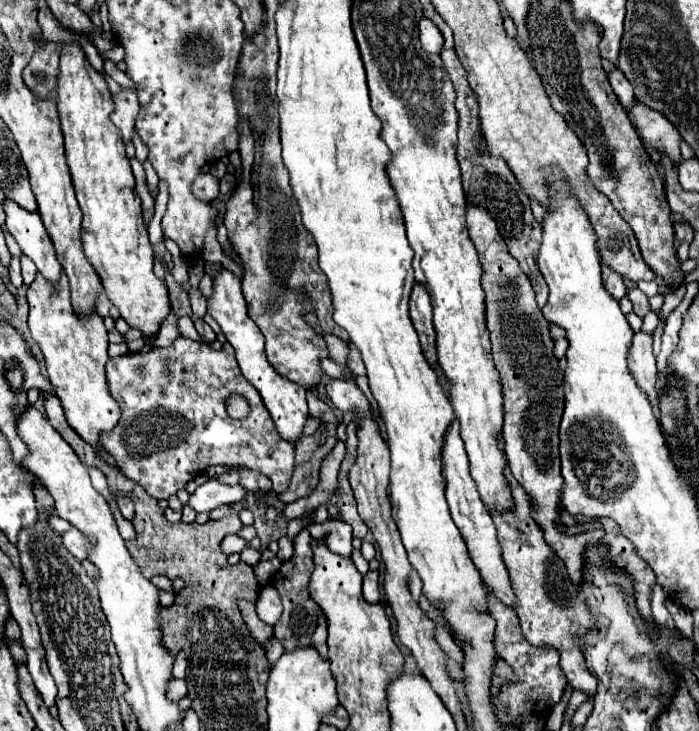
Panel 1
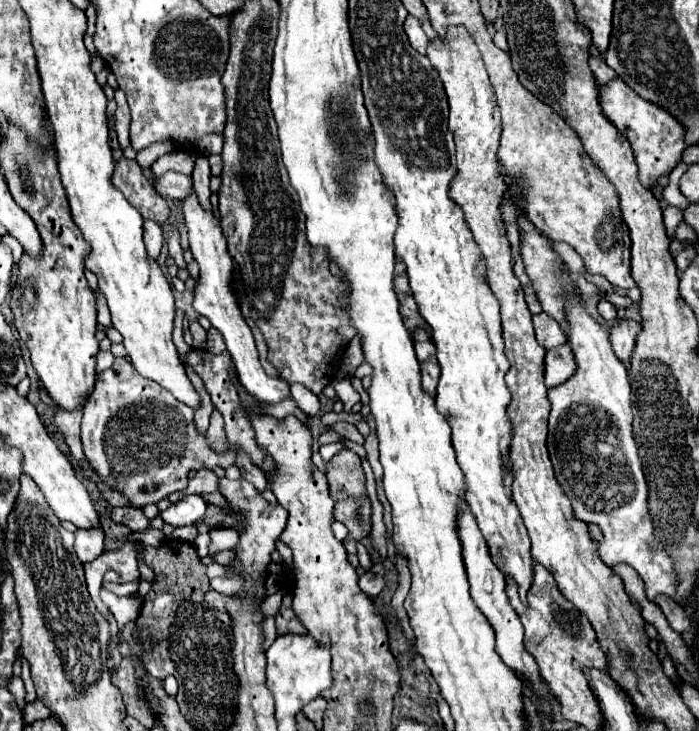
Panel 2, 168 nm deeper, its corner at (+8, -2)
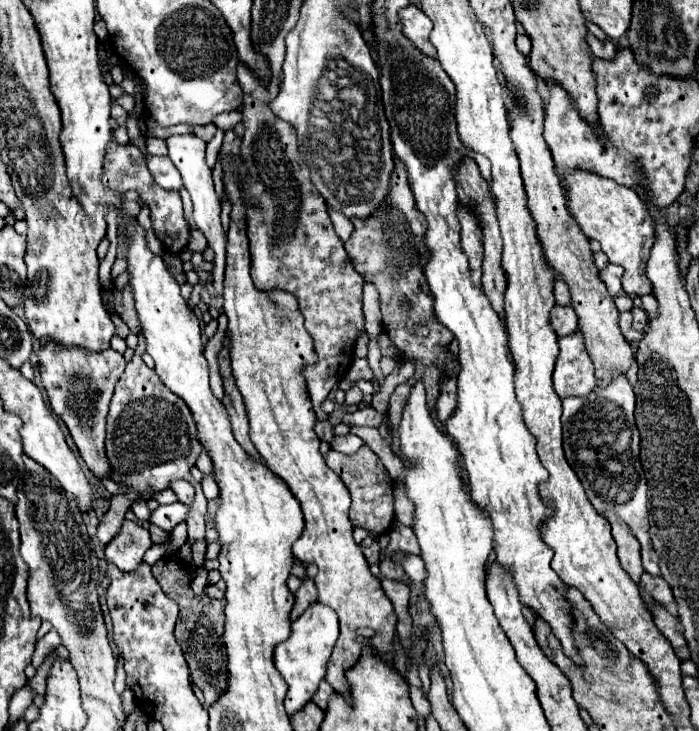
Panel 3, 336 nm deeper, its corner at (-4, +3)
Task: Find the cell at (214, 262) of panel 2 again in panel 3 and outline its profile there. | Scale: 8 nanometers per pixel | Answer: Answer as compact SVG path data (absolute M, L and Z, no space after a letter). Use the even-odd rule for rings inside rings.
M184 134L184 136L168 136L166 138L166 146L168 146L168 156L174 162L174 166L180 170L182 174L182 182L184 188L188 190L188 194L192 196L192 204L194 204L194 222L196 228L206 236L208 246L214 250L214 290L218 294L222 294L222 280L224 280L224 264L226 264L226 232L222 230L220 224L220 202L218 196L214 192L214 184L212 184L212 170L208 168L206 160L204 160L204 148L206 142L200 140L194 134Z

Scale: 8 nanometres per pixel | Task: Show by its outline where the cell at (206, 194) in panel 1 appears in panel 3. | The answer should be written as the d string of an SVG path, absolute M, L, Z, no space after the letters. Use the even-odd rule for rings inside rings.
M146 154L146 164L148 164L150 174L154 176L154 180L162 188L166 188L166 190L180 190L182 188L180 172L178 172L178 168L172 164L172 160L168 156Z

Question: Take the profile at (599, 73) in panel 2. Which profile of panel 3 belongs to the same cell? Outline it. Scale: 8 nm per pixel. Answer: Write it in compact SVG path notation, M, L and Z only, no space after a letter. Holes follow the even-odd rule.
M586 34L586 44L596 58L608 60L608 58L614 58L614 54L616 54L616 46L610 40L598 40L596 36Z

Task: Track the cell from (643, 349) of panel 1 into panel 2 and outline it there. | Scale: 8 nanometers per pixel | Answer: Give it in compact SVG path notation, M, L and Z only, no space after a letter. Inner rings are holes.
M620 319L620 323L612 329L612 347L622 363L630 363L632 351L636 347L636 337L640 333L640 323L632 319Z

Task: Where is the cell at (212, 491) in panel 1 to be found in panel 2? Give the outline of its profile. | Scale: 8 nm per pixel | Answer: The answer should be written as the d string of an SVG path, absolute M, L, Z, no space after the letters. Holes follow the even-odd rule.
M186 495L178 503L172 503L166 511L162 511L164 523L182 527L182 525L194 525L198 519L202 519L206 513L206 501L202 495Z

